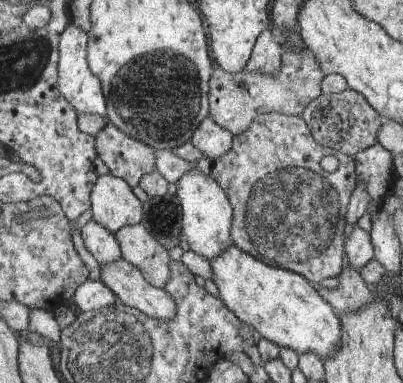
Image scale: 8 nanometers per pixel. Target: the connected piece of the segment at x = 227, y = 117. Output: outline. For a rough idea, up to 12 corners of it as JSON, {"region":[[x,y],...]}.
{"region":[[315,53],[277,74],[214,69],[210,116],[234,135],[259,114],[306,116],[327,77]]}

